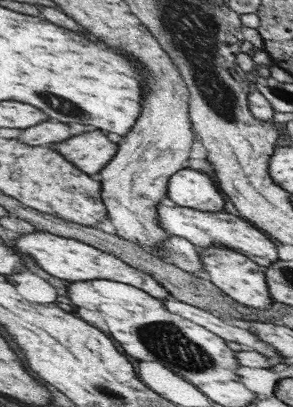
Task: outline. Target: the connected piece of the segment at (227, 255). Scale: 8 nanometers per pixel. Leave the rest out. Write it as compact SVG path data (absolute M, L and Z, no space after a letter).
M218 245L198 248L198 251L203 269L210 276L210 282L223 290L228 296L246 307L258 310L258 312L267 312L270 310L270 306L275 304L267 287L265 272L262 271L264 268L256 264L251 258Z

